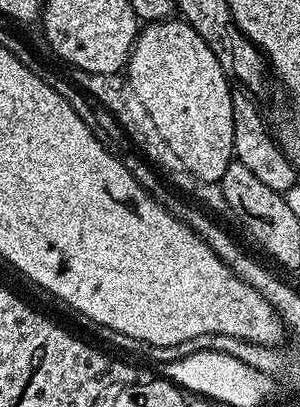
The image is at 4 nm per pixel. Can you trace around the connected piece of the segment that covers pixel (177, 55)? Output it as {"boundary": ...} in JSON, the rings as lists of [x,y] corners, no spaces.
{"boundary":[[[182,19],[153,21],[144,24],[135,39],[135,46],[131,48],[131,58],[125,66],[125,80],[131,86],[131,90],[137,95],[137,99],[141,99],[141,103],[145,107],[147,114],[153,119],[157,131],[163,136],[163,142],[167,144],[168,149],[173,151],[176,162],[180,166],[183,164],[195,176],[192,178],[198,179],[200,182],[217,183],[221,180],[225,175],[225,167],[229,167],[229,163],[235,155],[233,151],[233,103],[231,102],[233,85],[227,74],[223,72],[221,63],[217,63],[217,55],[213,55],[213,51],[209,51],[208,45],[205,44],[205,39],[201,39],[201,35],[197,35],[197,31],[193,31],[193,27]]]}

